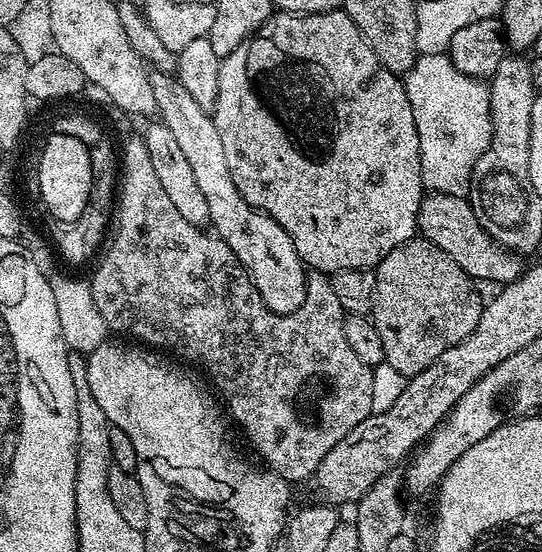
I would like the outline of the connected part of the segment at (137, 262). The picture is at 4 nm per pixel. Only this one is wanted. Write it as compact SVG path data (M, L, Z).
M137 137L137 139L124 141L123 148L126 152L125 162L119 165L119 169L124 171L125 176L119 179L119 186L115 191L115 210L112 212L107 238L103 243L106 252L105 261L97 272L96 286L93 289L95 304L98 305L108 330L113 333L122 331L125 335L134 335L137 338L134 340L140 341L150 348L172 353L178 360L186 359L186 361L181 360L186 364L194 363L195 366L202 367L209 374L210 381L208 380L208 382L212 384L215 391L215 386L217 386L218 392L216 391L216 394L223 400L232 422L238 428L241 426L245 430L245 435L253 442L254 449L265 458L262 459L264 466L268 467L270 471L282 475L286 481L305 479L308 475L310 478L316 472L319 461L323 461L323 457L327 457L327 453L331 453L331 449L335 449L335 445L339 445L339 441L343 441L343 437L347 437L347 433L351 433L351 429L355 429L355 425L359 425L374 412L372 407L373 368L363 365L363 361L359 361L358 355L353 352L351 344L347 341L347 336L343 334L347 312L343 310L339 305L339 300L335 298L335 289L331 289L330 276L325 273L313 273L308 276L305 284L305 300L303 305L299 305L299 309L295 309L295 313L280 315L267 309L267 305L263 305L263 297L259 297L259 289L255 289L251 277L245 272L245 266L237 260L231 248L220 241L209 243L210 232L191 225L191 221L183 218L179 214L179 209L175 209L175 204L167 198L167 192L163 190L163 185L159 181L154 167L151 166L151 156L147 154L144 138Z

